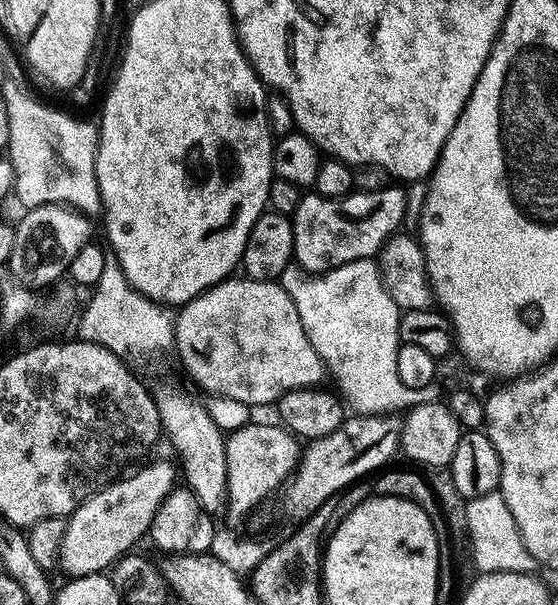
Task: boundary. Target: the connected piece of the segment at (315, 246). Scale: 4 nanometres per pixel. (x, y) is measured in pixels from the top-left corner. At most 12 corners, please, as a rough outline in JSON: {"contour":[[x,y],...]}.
{"contour":[[386,187],[367,215],[317,193],[295,209],[293,262],[325,275],[374,259],[403,226],[407,192]]}

